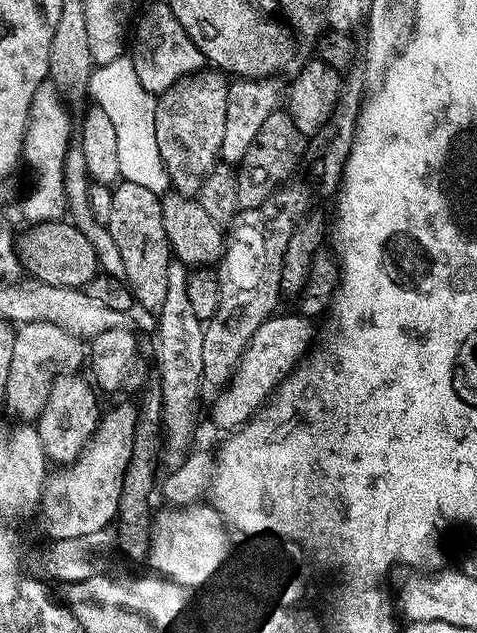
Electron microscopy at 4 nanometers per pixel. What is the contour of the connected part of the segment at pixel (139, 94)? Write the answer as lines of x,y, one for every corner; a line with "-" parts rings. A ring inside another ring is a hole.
120,58
98,65
91,73
89,92
95,95
94,103
105,110
109,122
113,122
113,130
117,132
120,177
129,182
137,182
137,186
146,186
148,190
166,193
169,188
167,168
161,162
155,133
156,97
137,82
137,72
133,70
130,59

